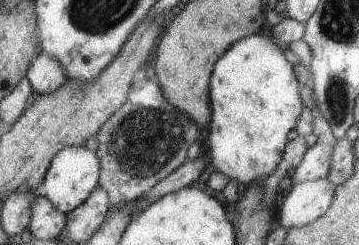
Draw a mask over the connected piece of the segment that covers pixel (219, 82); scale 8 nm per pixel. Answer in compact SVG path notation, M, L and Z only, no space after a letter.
M255 33L238 40L217 61L210 86L213 114L209 131L209 159L217 171L237 180L241 190L272 174L283 160L289 144L289 132L297 126L303 112L301 88L297 72L287 60L283 48L265 34Z

